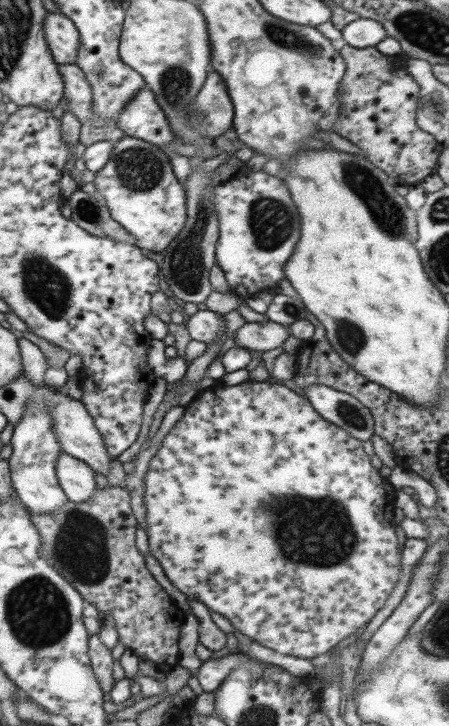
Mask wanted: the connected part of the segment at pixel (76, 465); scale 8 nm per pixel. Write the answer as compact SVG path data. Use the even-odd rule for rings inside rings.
M66 452L58 454L56 477L68 500L72 502L86 502L96 490L95 470Z

